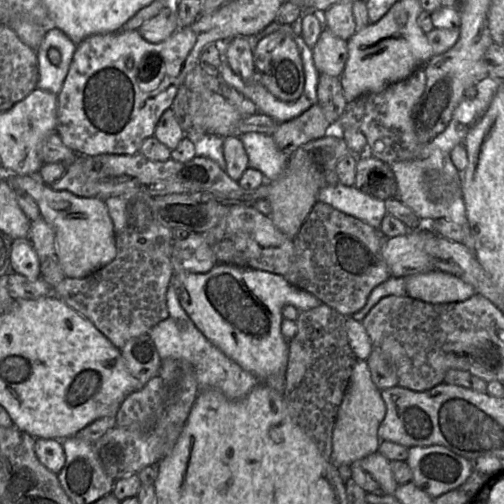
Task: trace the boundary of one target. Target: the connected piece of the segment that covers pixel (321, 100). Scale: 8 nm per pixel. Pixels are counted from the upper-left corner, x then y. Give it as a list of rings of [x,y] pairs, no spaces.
[[[320,74],[317,99],[317,105],[322,108],[326,119],[330,124],[334,124],[347,105],[340,77]]]

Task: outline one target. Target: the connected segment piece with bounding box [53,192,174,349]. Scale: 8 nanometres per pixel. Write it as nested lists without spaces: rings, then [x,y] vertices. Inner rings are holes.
[[[139,192],[104,200],[114,226],[115,259],[86,277],[65,277],[53,292],[89,319],[119,349],[131,338],[147,334],[169,315],[166,294],[174,274],[171,264],[173,229],[158,222],[154,199]]]

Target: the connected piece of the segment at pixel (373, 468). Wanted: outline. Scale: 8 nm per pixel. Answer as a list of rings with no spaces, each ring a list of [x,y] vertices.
[[[378,451],[353,464],[351,470],[352,479],[366,493],[393,495],[399,486],[390,467],[390,460]]]

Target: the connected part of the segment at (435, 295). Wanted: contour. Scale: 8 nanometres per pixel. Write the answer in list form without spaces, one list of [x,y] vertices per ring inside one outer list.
[[[432,269],[405,277],[407,295],[428,303],[452,303],[469,299],[476,291],[459,277]]]

